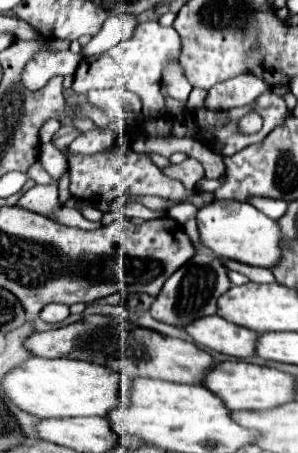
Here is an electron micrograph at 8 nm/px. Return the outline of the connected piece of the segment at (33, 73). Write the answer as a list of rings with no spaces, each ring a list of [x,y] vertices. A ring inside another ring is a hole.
[[[43,49],[35,53],[29,63],[26,64],[22,72],[22,84],[29,91],[39,91],[43,89],[49,79],[55,75],[73,75],[77,65],[81,61],[81,55],[73,55],[69,49],[67,51],[55,51],[55,49]]]

